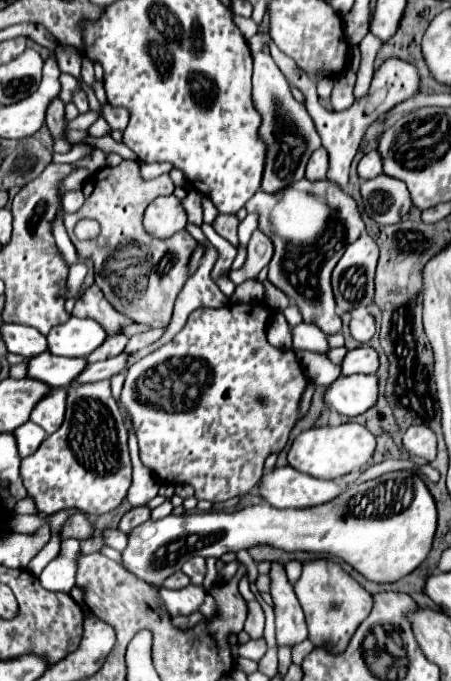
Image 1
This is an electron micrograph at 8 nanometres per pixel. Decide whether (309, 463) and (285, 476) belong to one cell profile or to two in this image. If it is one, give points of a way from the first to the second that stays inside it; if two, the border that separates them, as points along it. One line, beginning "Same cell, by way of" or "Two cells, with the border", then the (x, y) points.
Two cells, with the border (288, 465), (291, 465), (299, 472), (310, 474), (321, 480), (341, 480)

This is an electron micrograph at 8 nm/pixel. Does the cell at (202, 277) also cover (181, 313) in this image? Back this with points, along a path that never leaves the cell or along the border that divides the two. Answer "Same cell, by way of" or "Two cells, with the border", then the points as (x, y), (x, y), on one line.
Same cell, by way of (192, 294)

